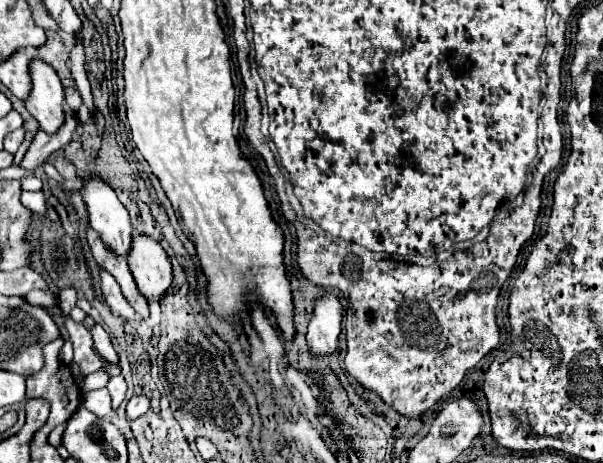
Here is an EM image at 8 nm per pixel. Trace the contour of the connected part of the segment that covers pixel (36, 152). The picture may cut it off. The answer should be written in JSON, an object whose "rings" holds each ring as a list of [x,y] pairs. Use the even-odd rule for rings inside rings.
{"rings":[[[66,111],[66,123],[60,127],[58,133],[54,135],[48,135],[44,131],[38,131],[30,149],[26,151],[20,167],[22,169],[28,169],[28,171],[34,171],[38,165],[42,165],[52,153],[56,153],[58,149],[62,149],[64,145],[68,145],[72,141],[72,133],[74,129],[78,127],[78,121],[76,121],[76,115],[72,111]]]}

